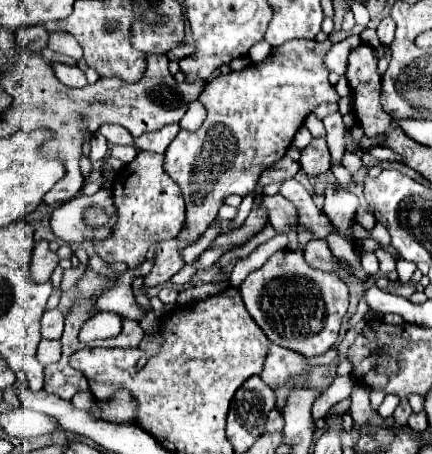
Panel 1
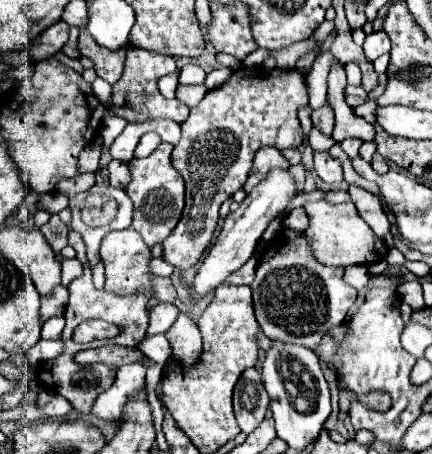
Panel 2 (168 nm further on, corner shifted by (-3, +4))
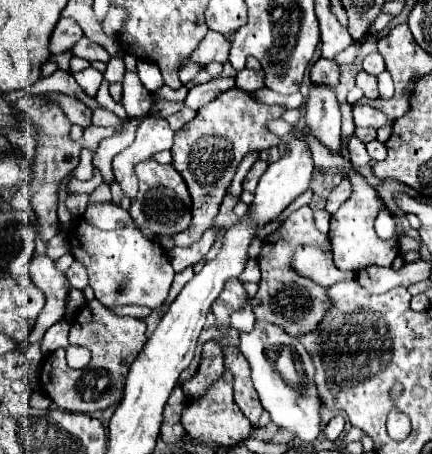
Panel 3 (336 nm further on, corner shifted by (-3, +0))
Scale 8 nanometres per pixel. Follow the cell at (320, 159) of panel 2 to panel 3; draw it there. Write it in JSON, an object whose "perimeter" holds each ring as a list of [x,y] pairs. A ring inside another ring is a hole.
{"perimeter":[[[311,84],[305,100],[305,120],[315,138],[319,138],[333,152],[339,150],[341,112],[335,90]]]}

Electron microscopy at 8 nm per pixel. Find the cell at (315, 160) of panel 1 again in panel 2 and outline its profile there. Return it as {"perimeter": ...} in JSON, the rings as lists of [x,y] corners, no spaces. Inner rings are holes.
{"perimeter":[[[329,104],[323,106],[321,110],[315,110],[311,114],[311,120],[313,120],[313,128],[321,130],[325,136],[331,136],[331,132],[333,132],[333,112],[331,112]]]}

